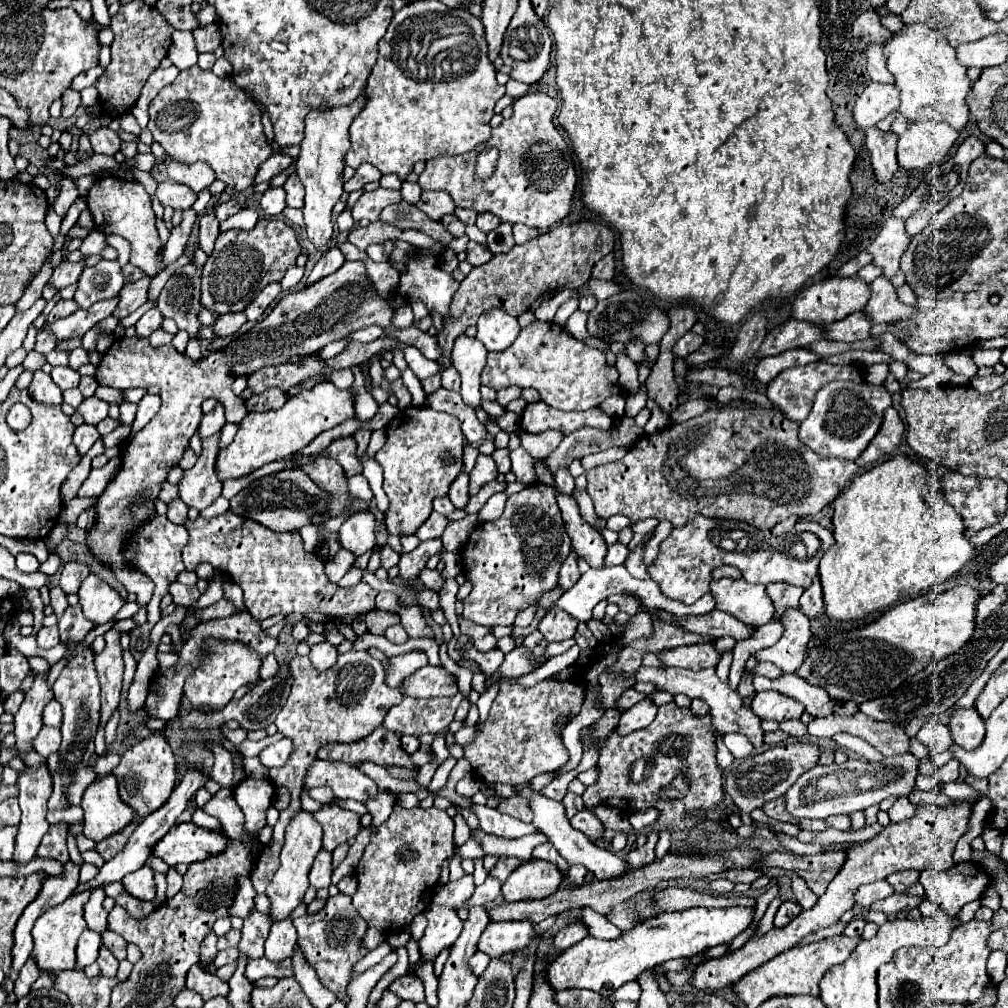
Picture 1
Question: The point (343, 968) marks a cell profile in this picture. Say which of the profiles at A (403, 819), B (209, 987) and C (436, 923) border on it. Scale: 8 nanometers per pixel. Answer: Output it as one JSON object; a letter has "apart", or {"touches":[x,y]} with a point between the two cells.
{"A":{"touches":[358,912]},"B":"apart","C":"apart"}

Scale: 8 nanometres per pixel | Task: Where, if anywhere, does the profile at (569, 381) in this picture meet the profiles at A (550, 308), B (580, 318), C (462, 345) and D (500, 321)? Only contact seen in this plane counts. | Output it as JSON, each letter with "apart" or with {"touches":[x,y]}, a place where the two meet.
{"A":{"touches":[544,320]},"B":{"touches":[583,341]},"C":{"touches":[484,368]},"D":{"touches":[509,345]}}

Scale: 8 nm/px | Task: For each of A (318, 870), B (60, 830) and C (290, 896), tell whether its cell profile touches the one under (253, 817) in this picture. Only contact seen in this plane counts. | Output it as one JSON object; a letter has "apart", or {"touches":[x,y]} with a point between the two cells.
{"A":"apart","B":"apart","C":"apart"}

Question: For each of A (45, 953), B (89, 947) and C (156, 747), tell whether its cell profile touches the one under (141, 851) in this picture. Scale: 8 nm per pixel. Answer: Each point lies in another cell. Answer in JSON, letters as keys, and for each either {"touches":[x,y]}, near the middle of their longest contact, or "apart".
{"A":{"touches":[82,892]},"B":"apart","C":{"touches":[161,805]}}

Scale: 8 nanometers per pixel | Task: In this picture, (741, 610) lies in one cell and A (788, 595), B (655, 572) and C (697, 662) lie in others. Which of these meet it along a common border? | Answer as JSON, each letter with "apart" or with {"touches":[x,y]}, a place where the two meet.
{"A":{"touches":[771,600]},"B":{"touches":[752,582]},"C":"apart"}

